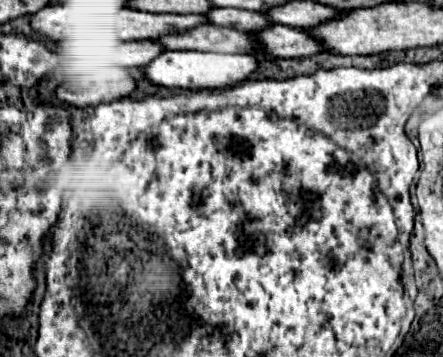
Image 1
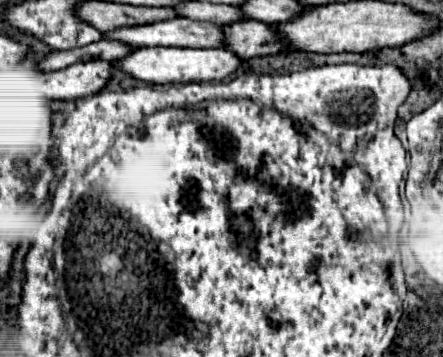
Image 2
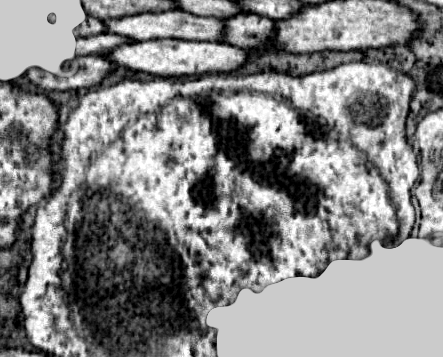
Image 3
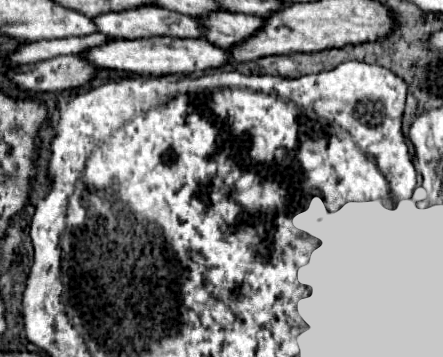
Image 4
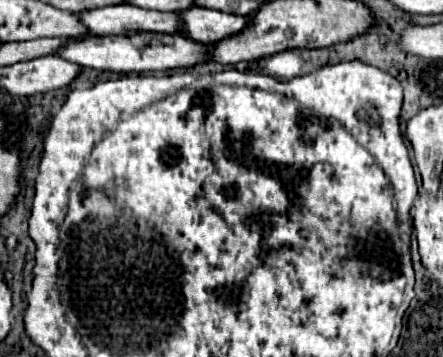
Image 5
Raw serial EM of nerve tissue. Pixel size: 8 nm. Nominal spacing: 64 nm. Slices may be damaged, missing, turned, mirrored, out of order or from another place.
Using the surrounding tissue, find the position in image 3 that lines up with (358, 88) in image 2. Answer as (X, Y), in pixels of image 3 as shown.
(373, 89)

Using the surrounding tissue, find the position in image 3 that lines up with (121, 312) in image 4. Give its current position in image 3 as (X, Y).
(121, 312)

